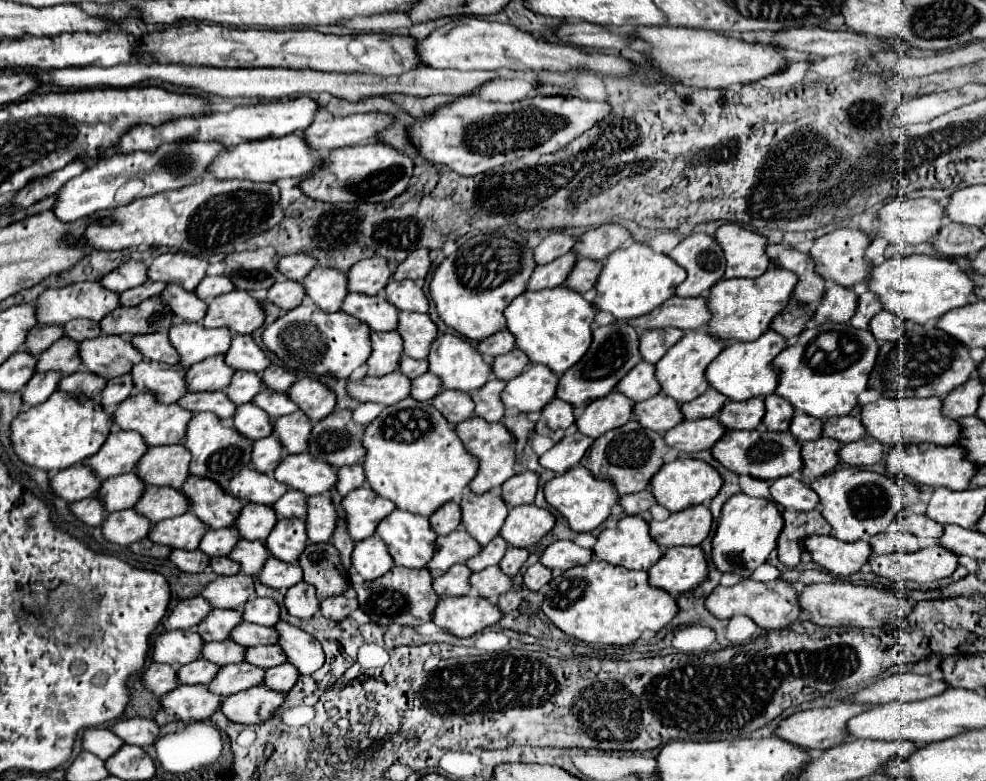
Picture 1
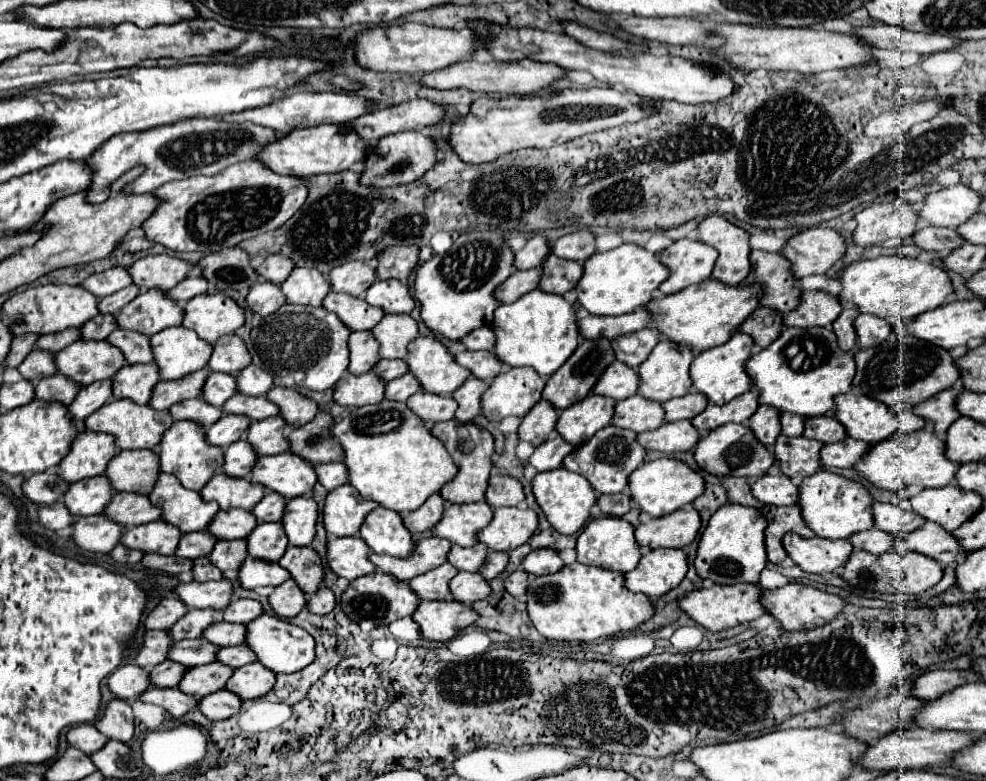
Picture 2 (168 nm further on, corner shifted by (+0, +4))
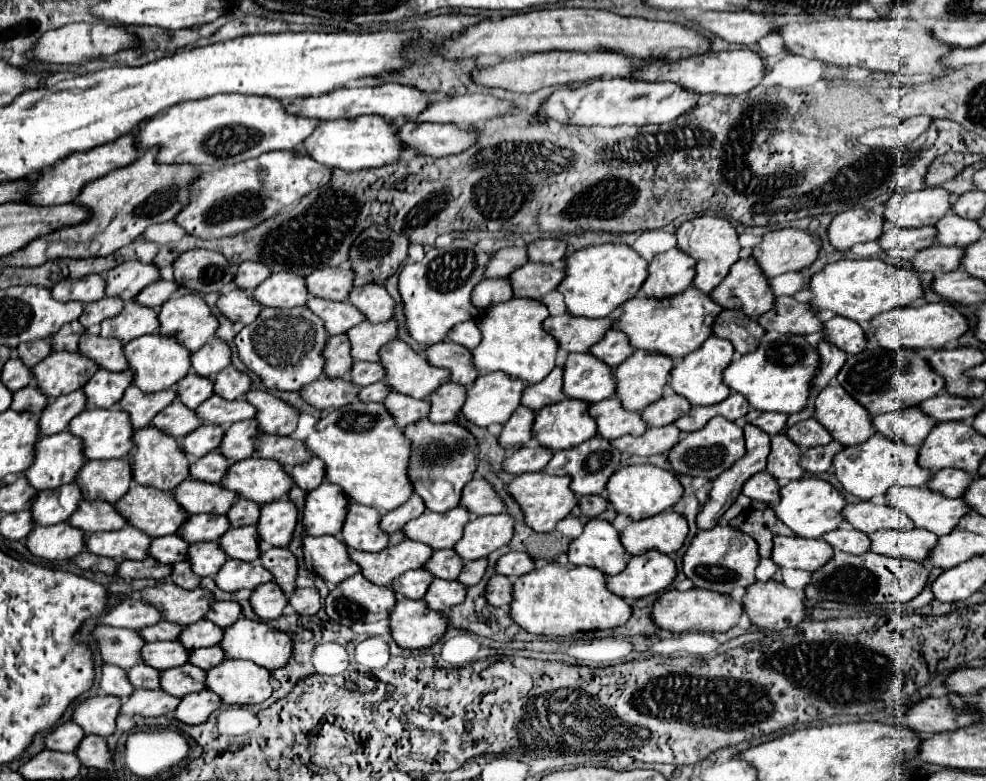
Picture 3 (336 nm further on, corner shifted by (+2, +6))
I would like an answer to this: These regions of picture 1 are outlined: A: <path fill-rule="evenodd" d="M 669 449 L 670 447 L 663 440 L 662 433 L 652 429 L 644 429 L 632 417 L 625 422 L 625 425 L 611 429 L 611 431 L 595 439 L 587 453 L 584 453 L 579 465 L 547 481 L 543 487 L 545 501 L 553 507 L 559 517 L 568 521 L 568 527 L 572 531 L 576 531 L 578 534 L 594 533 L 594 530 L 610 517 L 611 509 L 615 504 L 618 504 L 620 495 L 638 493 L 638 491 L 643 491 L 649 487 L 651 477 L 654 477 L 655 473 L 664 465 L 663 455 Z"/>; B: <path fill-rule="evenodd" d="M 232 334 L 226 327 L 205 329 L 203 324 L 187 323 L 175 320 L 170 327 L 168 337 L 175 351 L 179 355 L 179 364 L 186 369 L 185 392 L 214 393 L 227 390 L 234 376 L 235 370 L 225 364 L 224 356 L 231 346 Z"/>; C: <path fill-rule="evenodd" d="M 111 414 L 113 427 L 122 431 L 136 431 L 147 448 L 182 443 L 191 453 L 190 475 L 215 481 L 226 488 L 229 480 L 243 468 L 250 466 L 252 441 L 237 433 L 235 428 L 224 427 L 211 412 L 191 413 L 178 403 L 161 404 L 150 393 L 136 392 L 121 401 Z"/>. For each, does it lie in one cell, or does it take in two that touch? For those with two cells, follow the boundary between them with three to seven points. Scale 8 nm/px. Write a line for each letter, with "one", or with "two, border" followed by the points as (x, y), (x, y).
A: two, border (580, 464), (596, 478), (607, 479), (619, 496)
B: two, border (224, 355), (209, 356), (192, 364), (188, 370)
C: two, border (194, 413), (186, 424), (183, 442)

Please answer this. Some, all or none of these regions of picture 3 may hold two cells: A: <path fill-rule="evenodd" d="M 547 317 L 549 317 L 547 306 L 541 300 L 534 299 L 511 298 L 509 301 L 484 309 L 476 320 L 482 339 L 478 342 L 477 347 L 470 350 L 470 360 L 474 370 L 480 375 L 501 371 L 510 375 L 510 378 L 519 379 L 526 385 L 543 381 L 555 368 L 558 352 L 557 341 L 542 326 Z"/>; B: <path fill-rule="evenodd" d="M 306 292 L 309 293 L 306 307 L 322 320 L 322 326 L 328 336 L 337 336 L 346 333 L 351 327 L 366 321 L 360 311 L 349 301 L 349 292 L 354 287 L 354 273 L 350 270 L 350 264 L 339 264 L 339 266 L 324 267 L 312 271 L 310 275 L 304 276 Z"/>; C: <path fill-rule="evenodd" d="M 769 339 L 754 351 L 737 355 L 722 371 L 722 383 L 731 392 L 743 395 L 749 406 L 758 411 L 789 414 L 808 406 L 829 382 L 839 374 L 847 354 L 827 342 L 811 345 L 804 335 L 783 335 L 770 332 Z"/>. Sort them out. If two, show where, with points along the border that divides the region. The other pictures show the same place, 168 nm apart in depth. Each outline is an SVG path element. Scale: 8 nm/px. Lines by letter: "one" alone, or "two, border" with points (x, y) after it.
A: one
B: two, border (309, 296), (322, 297), (328, 300), (347, 300)
C: two, border (816, 347), (819, 359), (818, 366), (809, 382), (810, 397), (812, 399)

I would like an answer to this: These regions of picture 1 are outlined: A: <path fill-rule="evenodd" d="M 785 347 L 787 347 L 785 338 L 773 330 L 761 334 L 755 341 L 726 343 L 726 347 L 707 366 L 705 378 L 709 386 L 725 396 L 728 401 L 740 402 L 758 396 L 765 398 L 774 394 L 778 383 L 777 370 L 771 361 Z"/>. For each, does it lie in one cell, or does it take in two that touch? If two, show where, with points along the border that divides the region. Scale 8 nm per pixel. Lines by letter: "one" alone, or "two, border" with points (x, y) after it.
A: one

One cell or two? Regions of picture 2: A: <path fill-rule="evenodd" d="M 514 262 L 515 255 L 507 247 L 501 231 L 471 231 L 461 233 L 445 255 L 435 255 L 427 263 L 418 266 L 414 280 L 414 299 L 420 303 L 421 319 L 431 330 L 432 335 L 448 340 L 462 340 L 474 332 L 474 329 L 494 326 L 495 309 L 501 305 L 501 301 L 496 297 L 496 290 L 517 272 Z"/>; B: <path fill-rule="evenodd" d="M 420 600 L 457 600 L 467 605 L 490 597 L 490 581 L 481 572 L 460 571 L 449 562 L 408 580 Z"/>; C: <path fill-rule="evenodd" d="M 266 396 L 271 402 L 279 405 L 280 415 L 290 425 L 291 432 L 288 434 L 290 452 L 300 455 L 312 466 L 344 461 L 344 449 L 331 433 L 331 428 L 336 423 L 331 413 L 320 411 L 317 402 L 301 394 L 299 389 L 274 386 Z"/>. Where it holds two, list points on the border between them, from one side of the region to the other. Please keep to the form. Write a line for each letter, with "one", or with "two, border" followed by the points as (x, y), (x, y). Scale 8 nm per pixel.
A: one
B: two, border (459, 570), (449, 581), (449, 588), (453, 599)
C: two, border (318, 409), (313, 418), (291, 429)

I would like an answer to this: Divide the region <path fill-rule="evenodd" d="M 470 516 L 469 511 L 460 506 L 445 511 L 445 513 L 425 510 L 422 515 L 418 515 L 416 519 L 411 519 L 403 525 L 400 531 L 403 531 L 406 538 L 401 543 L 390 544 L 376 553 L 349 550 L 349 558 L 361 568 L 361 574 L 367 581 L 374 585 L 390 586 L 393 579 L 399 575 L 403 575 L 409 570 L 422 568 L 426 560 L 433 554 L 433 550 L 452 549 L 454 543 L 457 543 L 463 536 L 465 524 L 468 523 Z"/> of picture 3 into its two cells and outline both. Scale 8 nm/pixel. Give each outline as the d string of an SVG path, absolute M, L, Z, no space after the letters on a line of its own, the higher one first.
M460 506L445 513L425 510L416 519L405 523L400 531L403 531L410 542L424 544L429 546L430 550L452 549L454 543L463 536L470 516L469 511Z
M405 538L404 541L396 545L390 544L390 546L376 553L349 550L349 558L361 568L363 577L374 585L379 586L390 586L393 579L396 579L399 575L403 575L409 570L422 568L423 564L426 563L426 560L428 560L432 554L433 550L430 550L429 546L418 542L410 542L409 538Z

